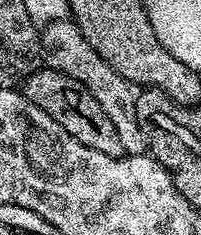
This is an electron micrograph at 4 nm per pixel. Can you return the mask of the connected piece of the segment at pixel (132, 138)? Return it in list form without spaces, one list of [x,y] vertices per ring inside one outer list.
[[[71,20],[49,22],[40,34],[40,58],[47,69],[62,72],[74,80],[78,80],[88,90],[98,104],[102,104],[102,112],[110,116],[110,124],[118,128],[118,138],[122,140],[125,155],[143,154],[149,149],[148,135],[144,133],[142,120],[136,114],[136,94],[133,87],[82,36],[76,23]]]

